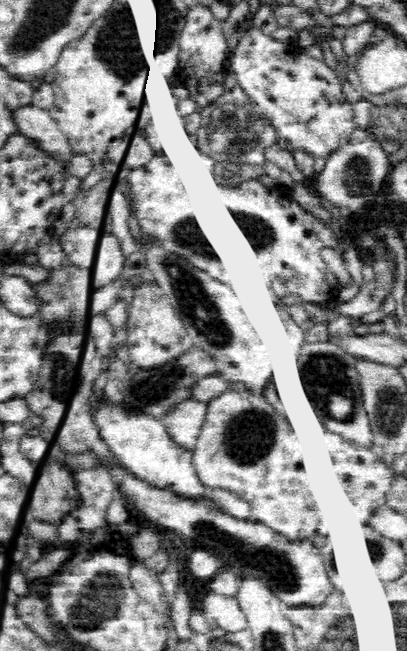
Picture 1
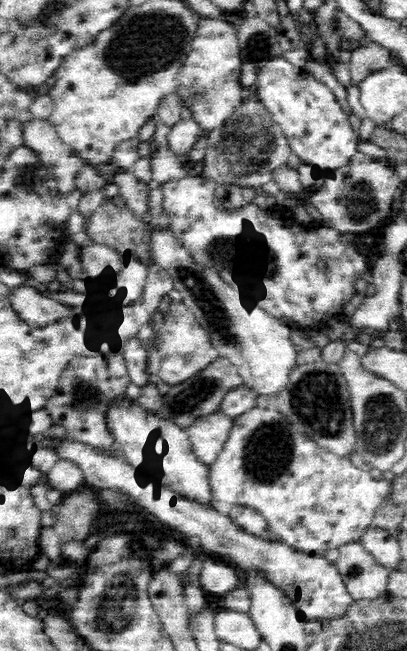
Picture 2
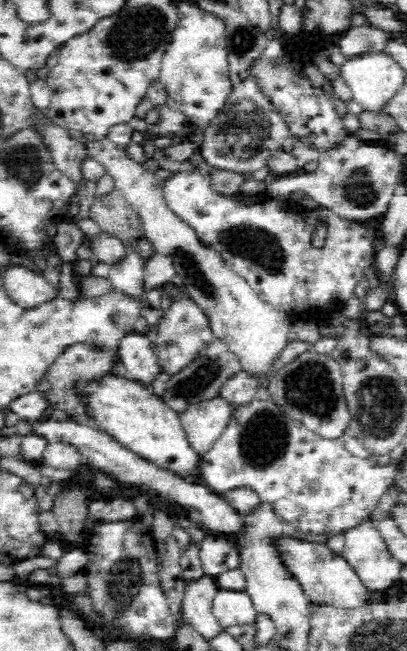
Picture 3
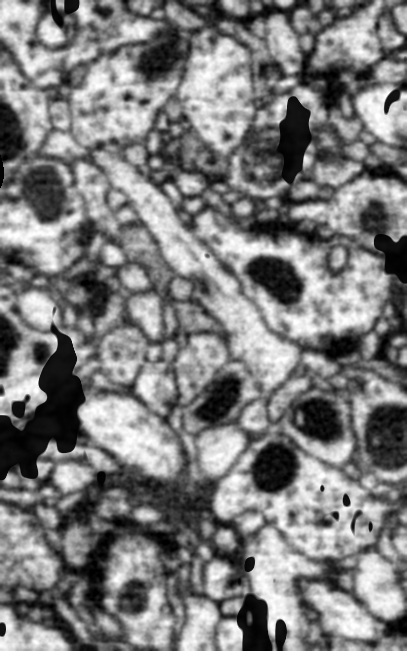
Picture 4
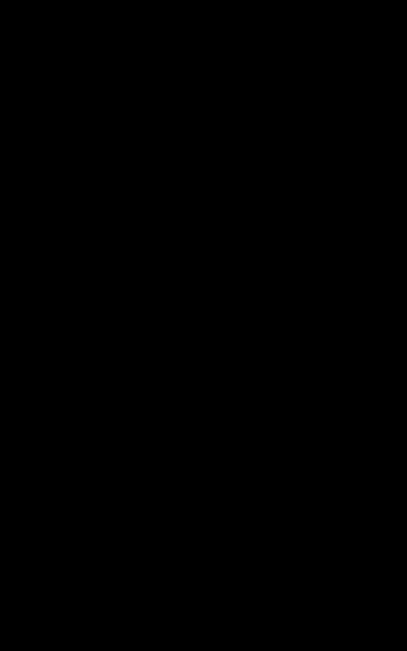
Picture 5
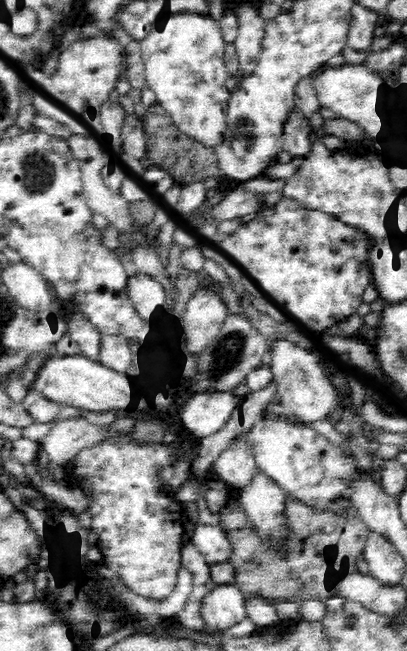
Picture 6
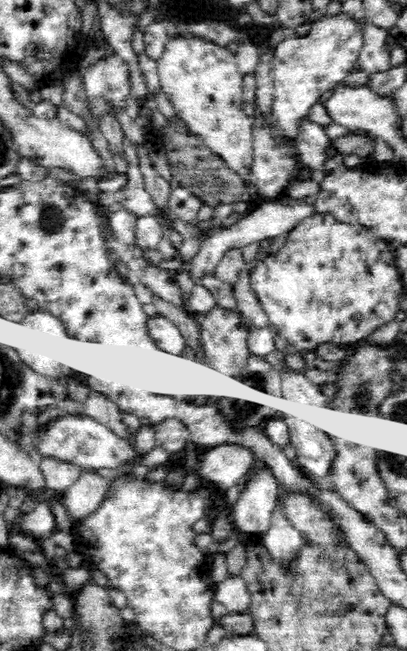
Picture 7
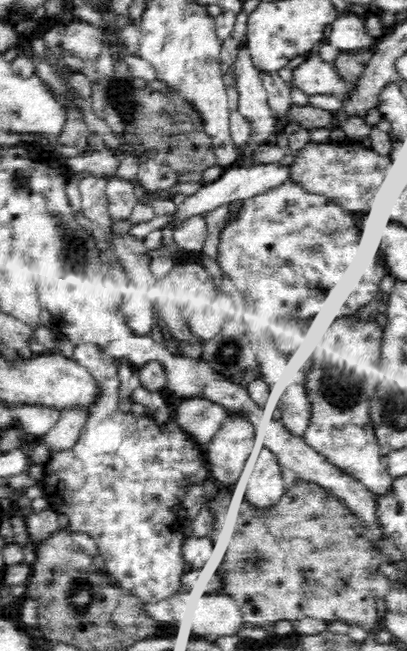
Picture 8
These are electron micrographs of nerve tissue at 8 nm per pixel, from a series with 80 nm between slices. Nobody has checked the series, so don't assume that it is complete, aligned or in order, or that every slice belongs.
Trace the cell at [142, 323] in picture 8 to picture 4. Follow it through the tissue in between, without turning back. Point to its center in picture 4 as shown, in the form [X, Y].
[145, 309]

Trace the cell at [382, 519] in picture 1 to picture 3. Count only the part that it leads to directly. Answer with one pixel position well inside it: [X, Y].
[398, 544]

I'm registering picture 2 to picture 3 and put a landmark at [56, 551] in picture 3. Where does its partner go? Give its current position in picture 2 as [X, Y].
[53, 565]

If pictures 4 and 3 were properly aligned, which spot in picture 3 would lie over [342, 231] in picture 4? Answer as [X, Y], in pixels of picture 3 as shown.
[324, 201]

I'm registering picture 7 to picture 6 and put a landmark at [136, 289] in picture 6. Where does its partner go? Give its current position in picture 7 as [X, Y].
[153, 324]

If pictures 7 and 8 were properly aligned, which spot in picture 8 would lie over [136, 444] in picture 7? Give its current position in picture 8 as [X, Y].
[118, 384]

